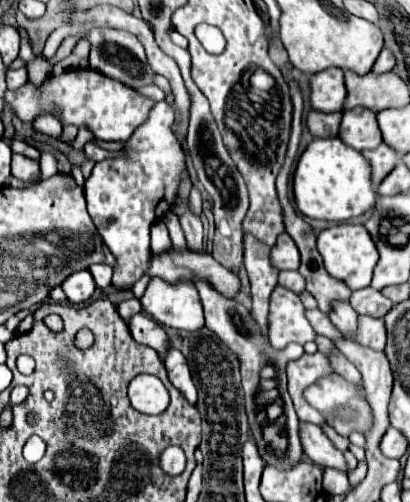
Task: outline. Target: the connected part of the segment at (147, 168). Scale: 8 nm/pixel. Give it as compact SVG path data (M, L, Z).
M166 101L156 103L148 119L126 141L124 151L128 157L96 163L84 183L88 213L118 261L112 277L114 287L130 289L144 275L150 259L150 225L162 219L176 197L180 173L186 167L186 153L178 145L172 125L174 109Z

